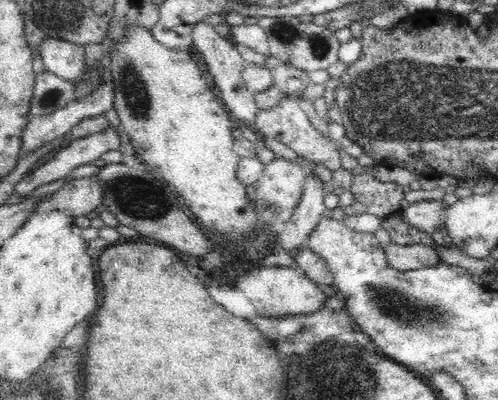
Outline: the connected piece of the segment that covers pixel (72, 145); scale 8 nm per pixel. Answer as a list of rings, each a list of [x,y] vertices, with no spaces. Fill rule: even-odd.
[[[110,125],[105,131],[80,138],[69,138],[50,158],[34,172],[24,176],[15,187],[14,193],[26,196],[44,184],[64,179],[70,173],[82,166],[90,164],[110,151],[118,151],[120,136],[116,128]]]

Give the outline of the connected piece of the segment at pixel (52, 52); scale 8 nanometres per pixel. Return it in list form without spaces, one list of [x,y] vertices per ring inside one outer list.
[[[52,37],[42,40],[40,58],[46,71],[74,84],[84,74],[89,59],[84,45]]]

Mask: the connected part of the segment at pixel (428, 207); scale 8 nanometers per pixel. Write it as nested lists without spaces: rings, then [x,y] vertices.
[[[428,199],[410,204],[408,208],[401,210],[400,214],[409,226],[433,233],[442,227],[445,212],[441,201]]]

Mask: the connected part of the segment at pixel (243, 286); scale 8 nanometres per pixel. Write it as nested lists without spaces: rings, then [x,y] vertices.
[[[257,266],[238,278],[238,290],[250,299],[258,314],[268,318],[312,314],[324,308],[326,294],[298,268],[282,266]]]

